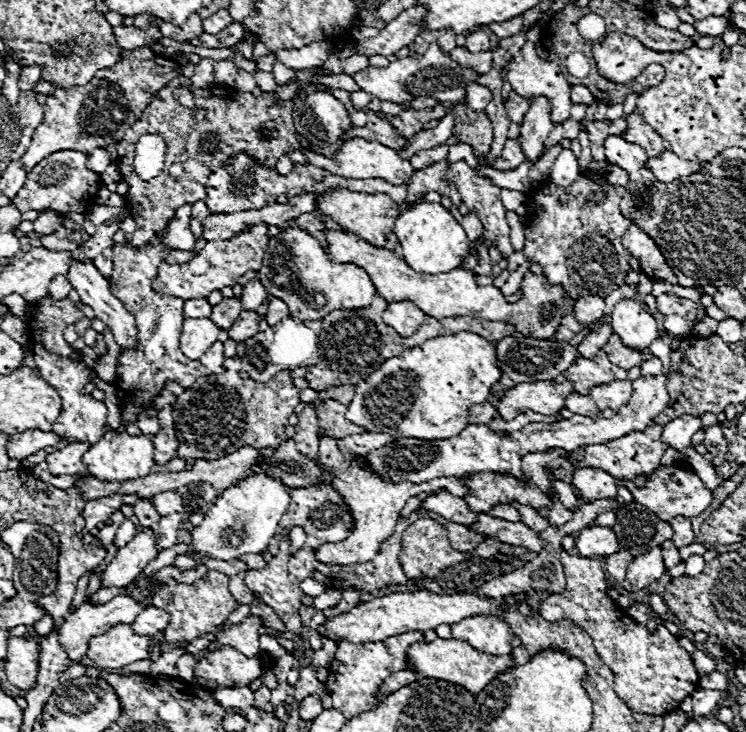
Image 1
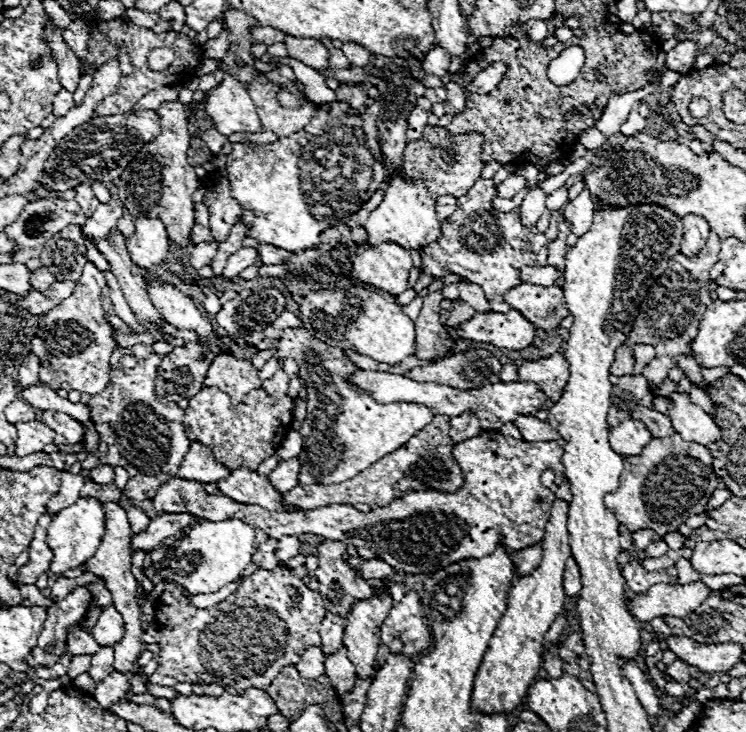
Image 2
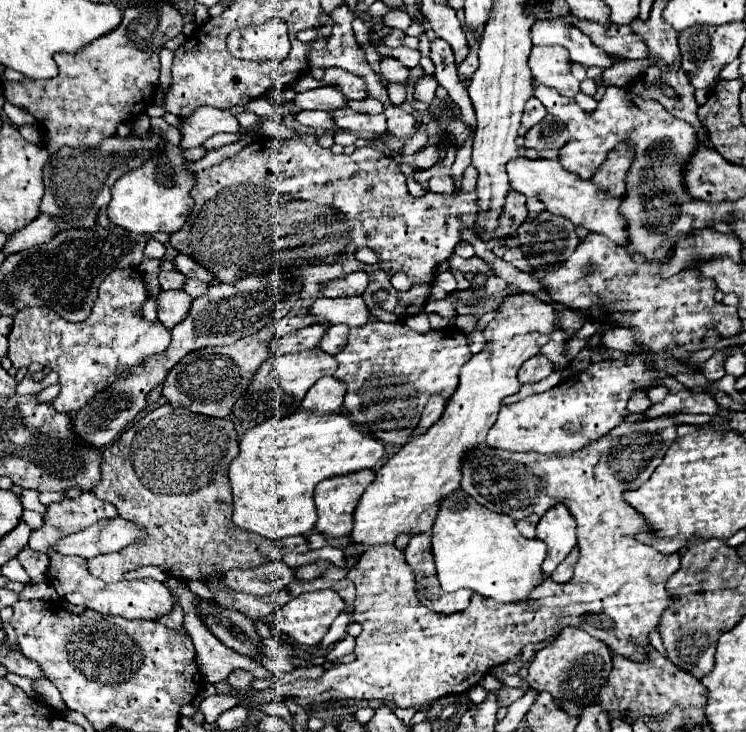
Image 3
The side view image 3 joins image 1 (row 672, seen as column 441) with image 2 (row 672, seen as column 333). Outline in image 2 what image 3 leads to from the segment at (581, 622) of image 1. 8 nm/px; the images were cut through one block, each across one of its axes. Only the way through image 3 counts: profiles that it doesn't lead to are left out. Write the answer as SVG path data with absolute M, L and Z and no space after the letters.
M676 660L676 662L672 662L672 664L666 668L666 672L668 672L668 676L670 676L672 680L688 682L688 680L690 680L690 670L688 670L688 668L690 668L688 664L684 664L684 662Z

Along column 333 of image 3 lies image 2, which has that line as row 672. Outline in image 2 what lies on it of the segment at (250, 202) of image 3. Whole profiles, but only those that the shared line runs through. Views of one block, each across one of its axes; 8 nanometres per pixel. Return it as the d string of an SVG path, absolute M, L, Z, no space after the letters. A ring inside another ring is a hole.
M276 566L274 570L264 570L264 568L260 568L260 570L254 572L252 576L244 578L242 584L240 584L240 588L238 588L232 596L228 596L228 598L222 600L220 604L214 604L212 608L194 608L194 606L190 606L188 598L190 598L188 592L186 592L180 584L168 580L168 582L166 582L166 588L164 588L164 594L158 596L158 600L156 600L156 626L158 626L158 630L160 630L160 642L158 642L158 644L160 644L160 653L159 666L153 675L150 676L150 683L161 686L167 686L168 684L168 686L171 687L180 682L190 682L190 684L220 684L220 686L234 688L234 692L238 692L238 694L240 694L242 690L250 688L250 686L260 686L260 688L266 690L266 688L270 686L270 682L276 678L276 674L280 674L280 670L282 670L284 666L292 666L292 664L296 664L296 662L300 660L300 656L304 654L304 650L306 650L308 646L322 646L320 634L318 634L318 626L320 626L320 622L324 620L324 614L326 614L324 604L322 604L322 596L320 596L320 592L310 590L300 578L292 576L290 570L286 570L286 568L280 568L280 566ZM166 676L173 677L176 682L165 682L165 678L163 680L163 677Z

